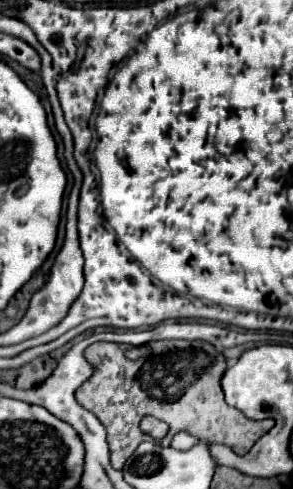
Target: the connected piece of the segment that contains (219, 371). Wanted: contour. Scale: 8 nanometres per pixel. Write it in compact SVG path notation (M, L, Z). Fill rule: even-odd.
M153 341L151 355L141 359L129 359L125 351L131 345L121 343L93 343L87 347L85 357L95 367L91 379L87 379L77 391L75 399L93 411L107 429L107 441L111 449L111 465L121 469L147 435L139 423L145 415L155 415L169 425L169 435L159 439L163 447L171 443L171 435L187 431L199 439L229 445L237 455L249 453L259 437L263 437L275 423L271 419L251 421L235 407L229 407L223 397L221 377L227 369L227 359L207 341Z

